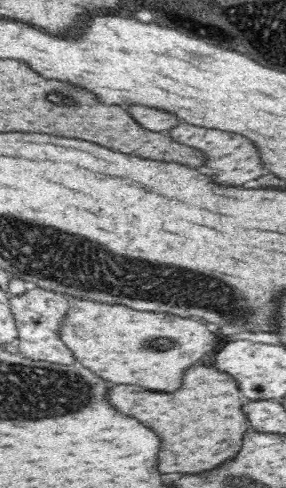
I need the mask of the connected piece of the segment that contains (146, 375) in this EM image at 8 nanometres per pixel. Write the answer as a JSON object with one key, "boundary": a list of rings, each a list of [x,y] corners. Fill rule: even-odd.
{"boundary":[[[74,299],[67,315],[59,326],[59,339],[71,350],[75,360],[84,368],[93,370],[107,382],[115,384],[135,384],[155,392],[173,392],[181,386],[181,374],[185,368],[193,366],[201,360],[209,350],[215,348],[215,339],[219,338],[207,330],[201,320],[179,318],[171,314],[159,312],[139,312],[122,305],[111,305],[93,300]]]}

